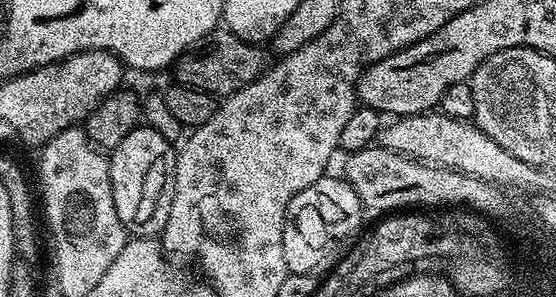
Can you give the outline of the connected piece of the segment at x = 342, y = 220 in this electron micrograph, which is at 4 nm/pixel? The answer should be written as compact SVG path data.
M333 173L322 175L319 181L315 181L315 185L307 185L307 189L303 189L303 193L299 193L291 201L291 205L285 214L285 228L283 229L283 257L286 258L288 274L290 275L314 275L320 272L320 268L325 273L335 263L341 259L345 247L341 243L345 243L357 230L361 227L361 215L363 216L363 208L361 201L352 185L344 179L344 177L333 176Z

